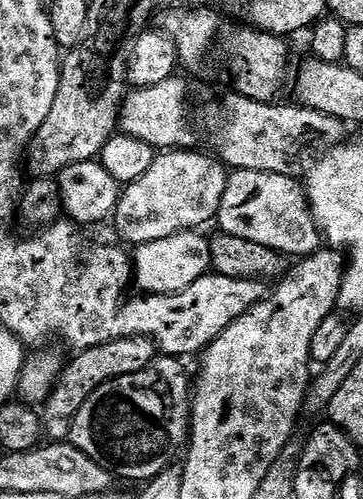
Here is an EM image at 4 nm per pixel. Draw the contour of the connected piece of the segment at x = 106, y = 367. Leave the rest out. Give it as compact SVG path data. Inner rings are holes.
M149 337L121 338L97 348L80 350L74 357L71 363L68 361L62 367L51 394L41 406L41 430L51 440L63 440L70 435L71 421L77 416L81 404L85 404L101 384L121 376L133 376L133 372L141 372L155 361L157 347Z

